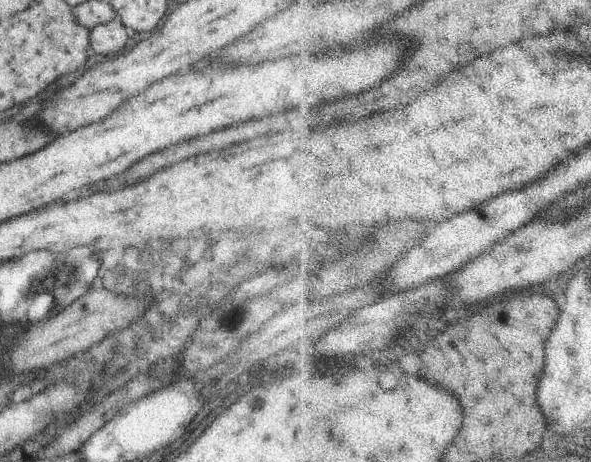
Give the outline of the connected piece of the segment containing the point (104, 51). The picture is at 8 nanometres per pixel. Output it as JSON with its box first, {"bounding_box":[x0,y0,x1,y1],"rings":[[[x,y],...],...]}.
{"bounding_box":[92,17,131,59],"rings":[[[116,17],[110,23],[100,24],[92,31],[92,49],[98,55],[98,59],[106,59],[116,55],[126,45],[131,44],[126,34],[125,25]]]}

